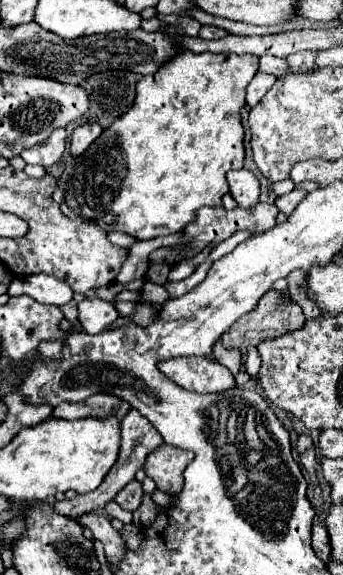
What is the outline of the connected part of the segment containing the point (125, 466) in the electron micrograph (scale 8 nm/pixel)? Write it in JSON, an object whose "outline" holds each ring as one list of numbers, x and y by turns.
{"outline":[[135,408,127,412,127,416,123,418,121,422,121,450,119,450,119,458,115,462,115,466,109,470,109,474,105,476,105,484,101,484,101,488,93,490,93,492,87,492,87,494,79,494,75,500,61,500,61,502,55,502,55,510,63,516,71,516,71,518,79,518,91,510,97,510,97,508,103,508,103,504,111,502,117,492,129,484,129,480,135,478,135,472,139,468,143,468,145,464,145,458,149,456,149,452,157,450,159,446,163,444,163,436,153,428,153,424,149,424,149,420,145,420,145,416,141,416]]}

